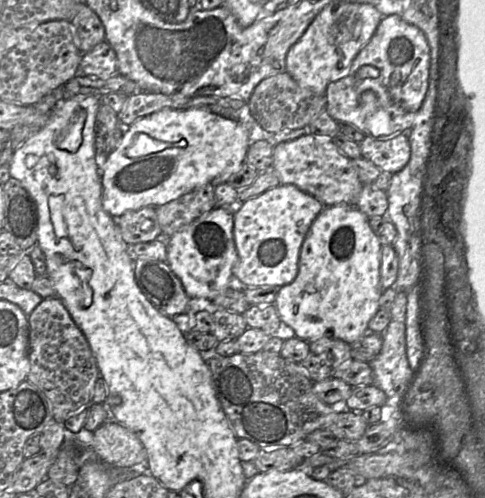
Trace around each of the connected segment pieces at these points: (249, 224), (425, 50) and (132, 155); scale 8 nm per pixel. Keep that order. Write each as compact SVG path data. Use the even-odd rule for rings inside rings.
M280 184L232 207L237 261L233 274L247 287L282 287L292 283L299 272L304 239L324 205L292 184Z
M398 15L383 16L347 74L327 85L325 111L336 122L350 124L374 140L407 134L426 95L428 69L429 46L424 33Z
M164 108L136 120L117 147L106 155L101 168L102 204L117 219L126 212L164 205L216 178L229 177L240 170L250 147L245 123L224 118L203 109Z

